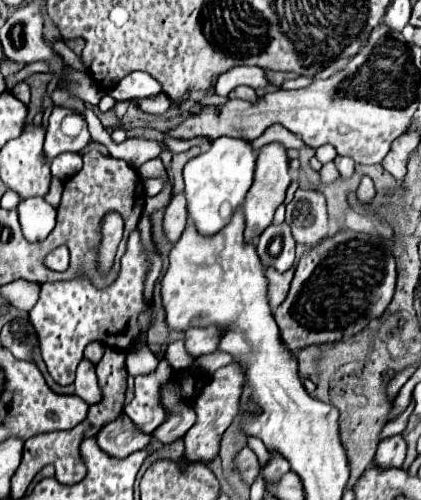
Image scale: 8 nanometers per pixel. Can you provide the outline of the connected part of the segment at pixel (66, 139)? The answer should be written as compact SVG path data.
M54 106L50 112L50 120L48 120L48 128L46 128L46 142L44 142L44 154L50 160L56 158L58 154L64 154L64 152L80 152L92 142L86 128L84 128L84 136L78 136L78 138L70 138L70 136L62 134L60 122L68 114L72 114L72 110L62 108L62 106Z

